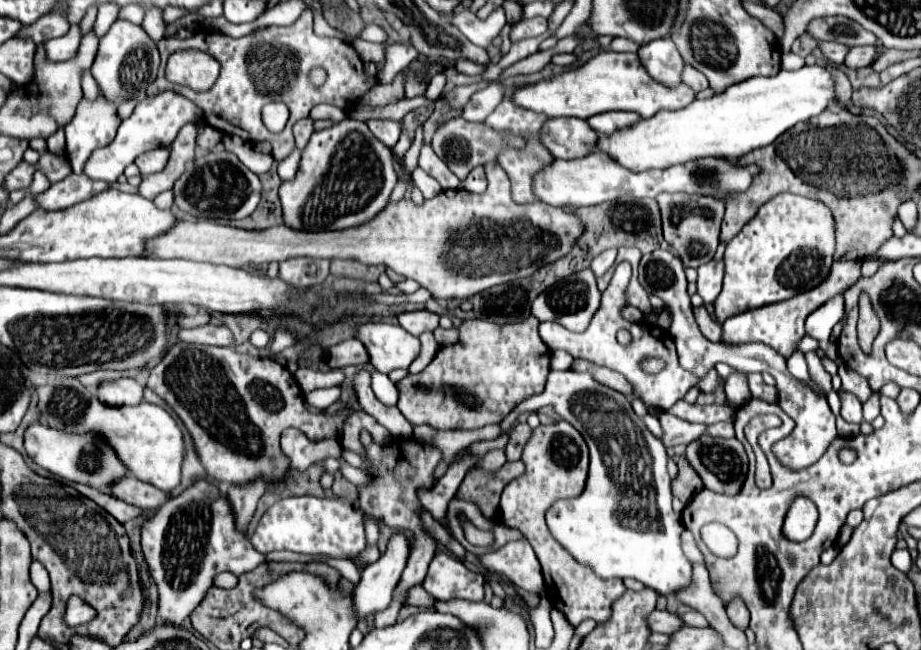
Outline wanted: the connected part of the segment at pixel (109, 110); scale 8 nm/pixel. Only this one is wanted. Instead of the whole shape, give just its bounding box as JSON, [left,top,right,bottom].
[65,95,121,173]

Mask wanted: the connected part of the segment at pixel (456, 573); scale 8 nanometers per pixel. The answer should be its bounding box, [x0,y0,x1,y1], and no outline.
[423,553,485,601]

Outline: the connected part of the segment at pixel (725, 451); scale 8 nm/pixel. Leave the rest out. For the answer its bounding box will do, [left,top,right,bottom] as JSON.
[687,435,747,495]

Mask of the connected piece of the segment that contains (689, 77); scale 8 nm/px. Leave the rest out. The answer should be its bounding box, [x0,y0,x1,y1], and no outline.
[683,65,709,91]

